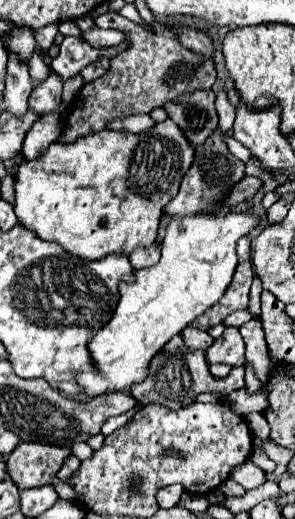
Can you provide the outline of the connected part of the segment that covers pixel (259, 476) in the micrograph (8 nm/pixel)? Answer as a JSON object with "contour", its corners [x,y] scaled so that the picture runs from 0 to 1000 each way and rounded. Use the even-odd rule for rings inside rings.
{"contour":[[[847,886],[820,890],[814,898],[800,898],[793,909],[780,913],[780,921],[800,925],[820,940],[841,940],[841,944],[847,940],[875,940],[875,936],[888,936],[902,929],[895,909],[875,898],[861,898]]]}

